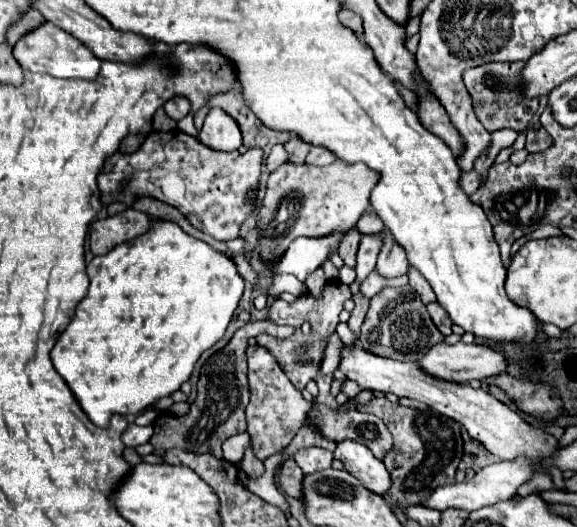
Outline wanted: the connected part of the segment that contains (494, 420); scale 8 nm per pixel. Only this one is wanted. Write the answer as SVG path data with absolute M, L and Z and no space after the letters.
M343 344L339 370L345 374L347 380L357 382L361 388L377 390L383 394L391 392L397 396L407 396L431 406L443 416L453 418L455 422L465 426L471 438L481 442L499 460L513 460L521 454L529 456L531 460L541 460L543 456L551 456L557 450L557 440L551 434L527 424L517 412L513 412L509 406L493 398L485 388L473 388L469 384L453 384L453 382L437 380L425 374L415 362L385 360L383 356L373 356L371 352L365 352L359 346Z

